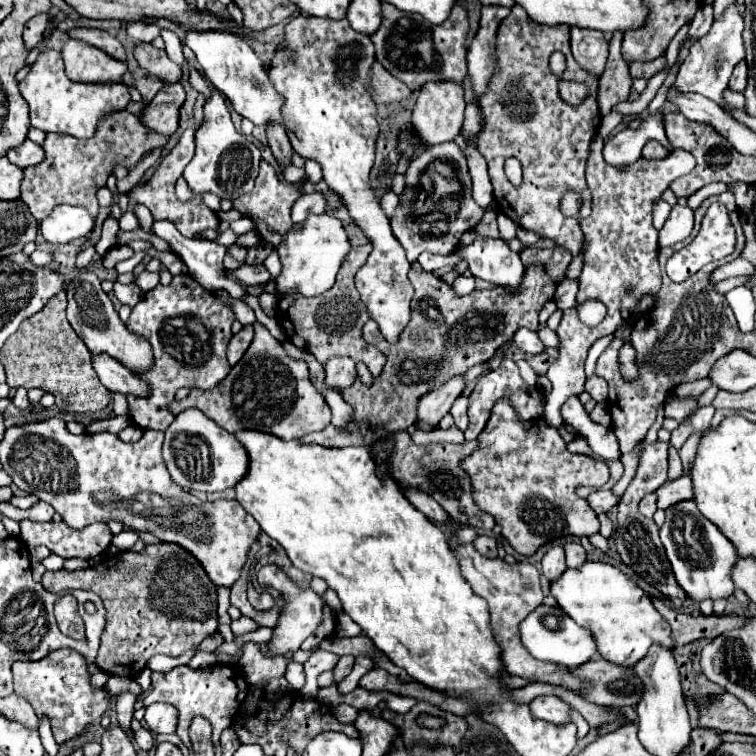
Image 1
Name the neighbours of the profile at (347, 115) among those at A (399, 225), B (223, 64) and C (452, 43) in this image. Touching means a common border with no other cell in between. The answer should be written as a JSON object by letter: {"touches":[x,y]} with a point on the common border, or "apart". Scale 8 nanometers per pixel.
{"A":{"touches":[399,242]},"B":{"touches":[279,93]},"C":{"touches":[373,47]}}

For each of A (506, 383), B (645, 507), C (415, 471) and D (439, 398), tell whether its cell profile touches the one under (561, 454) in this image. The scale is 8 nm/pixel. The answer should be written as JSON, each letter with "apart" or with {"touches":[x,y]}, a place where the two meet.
{"A":{"touches":[515,411]},"B":"apart","C":{"touches":[472,485]},"D":"apart"}

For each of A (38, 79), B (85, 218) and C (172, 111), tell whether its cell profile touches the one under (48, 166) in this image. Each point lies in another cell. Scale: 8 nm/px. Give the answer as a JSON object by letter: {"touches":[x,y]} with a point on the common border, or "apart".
{"A":{"touches":[92,135]},"B":{"touches":[69,205]},"C":{"touches":[152,130]}}

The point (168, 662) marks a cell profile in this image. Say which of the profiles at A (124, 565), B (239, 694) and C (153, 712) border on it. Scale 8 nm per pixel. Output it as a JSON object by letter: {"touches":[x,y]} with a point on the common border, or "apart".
{"A":{"touches":[168,655]},"B":{"touches":[170,669]},"C":"apart"}

